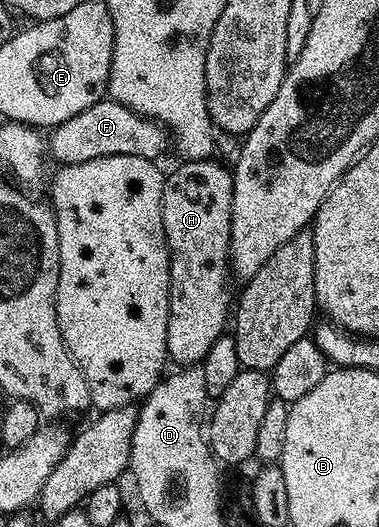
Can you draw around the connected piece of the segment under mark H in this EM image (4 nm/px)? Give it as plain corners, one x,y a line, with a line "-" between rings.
217,160
186,161
174,174
165,178
166,186
162,192
162,222
164,223
164,235
166,236
166,250
170,253
170,302
168,303
168,327
166,328
166,351
171,362
179,361
182,367
194,367
202,360
202,356
216,343
216,339
223,336
228,318
232,313
232,293
230,297
230,281
232,270
230,268
230,212
232,211
232,195
234,194
234,179
231,170
225,164

